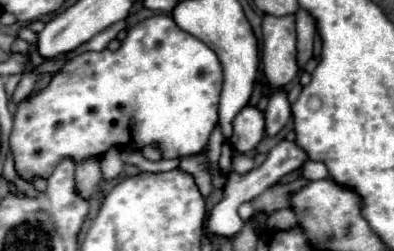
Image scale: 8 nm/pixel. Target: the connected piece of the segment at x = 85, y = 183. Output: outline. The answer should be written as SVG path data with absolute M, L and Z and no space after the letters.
M89 158L75 166L75 190L81 198L89 200L101 182L99 158Z

